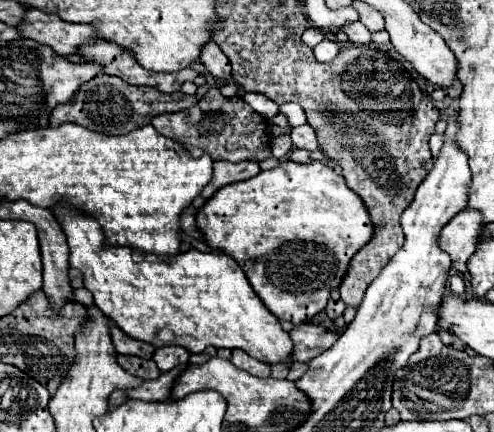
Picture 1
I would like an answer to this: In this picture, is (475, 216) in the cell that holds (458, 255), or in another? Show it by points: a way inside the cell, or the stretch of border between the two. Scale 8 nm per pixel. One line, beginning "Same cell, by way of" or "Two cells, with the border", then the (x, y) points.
Same cell, by way of (464, 236)

